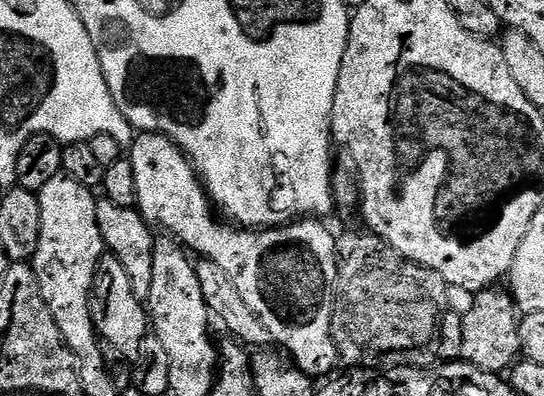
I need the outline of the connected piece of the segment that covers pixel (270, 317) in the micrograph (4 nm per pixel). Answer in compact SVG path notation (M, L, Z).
M145 131L133 138L130 150L134 165L134 189L138 189L136 207L149 224L157 228L164 227L160 229L179 240L185 248L222 267L234 281L238 293L242 293L242 301L246 301L246 305L250 305L253 314L260 319L267 334L273 338L275 336L286 347L287 354L301 371L313 377L331 376L331 371L335 369L336 363L341 362L341 358L336 337L332 334L338 298L337 236L332 235L331 229L324 224L327 222L316 217L305 217L267 229L241 229L236 225L223 227L218 220L212 219L213 208L202 190L202 180L192 160L176 146L173 139L156 131Z

